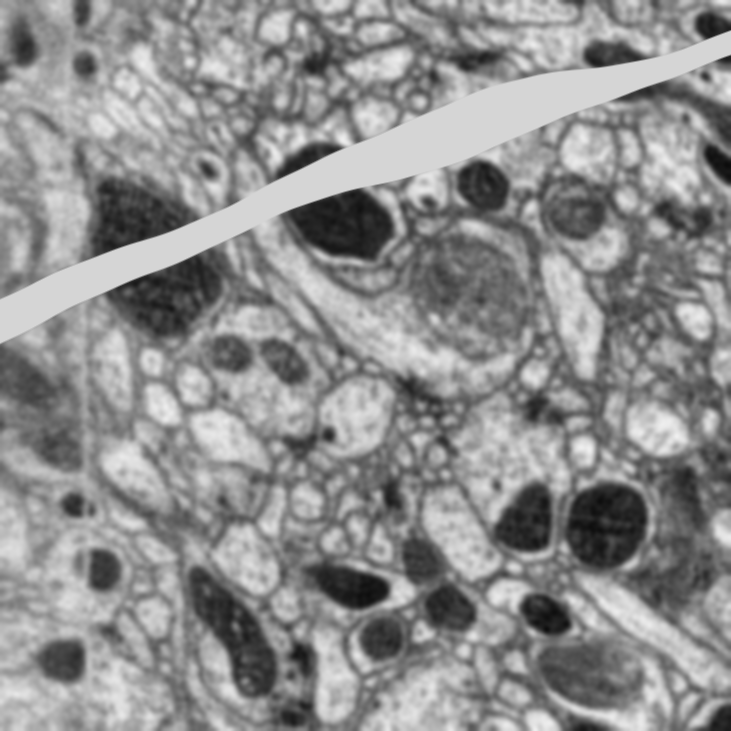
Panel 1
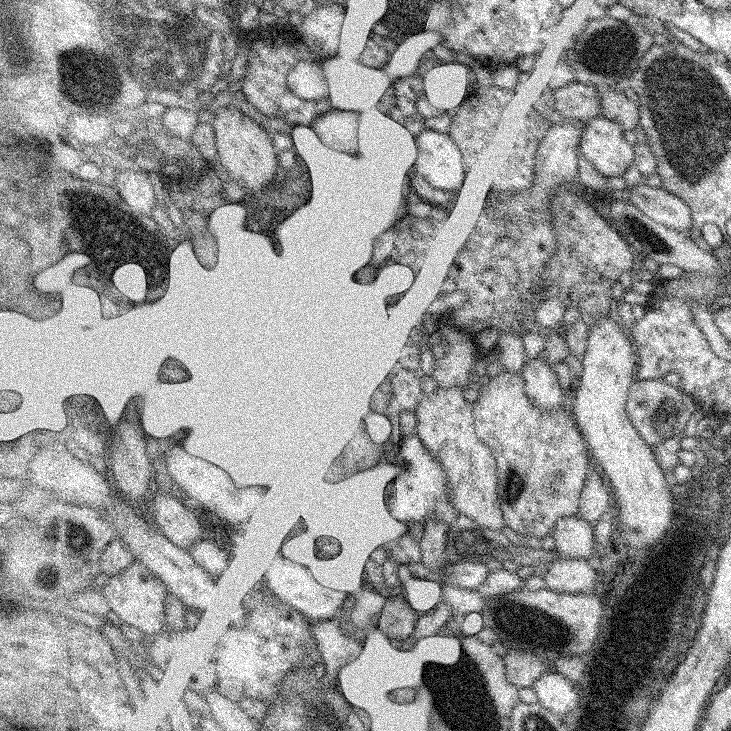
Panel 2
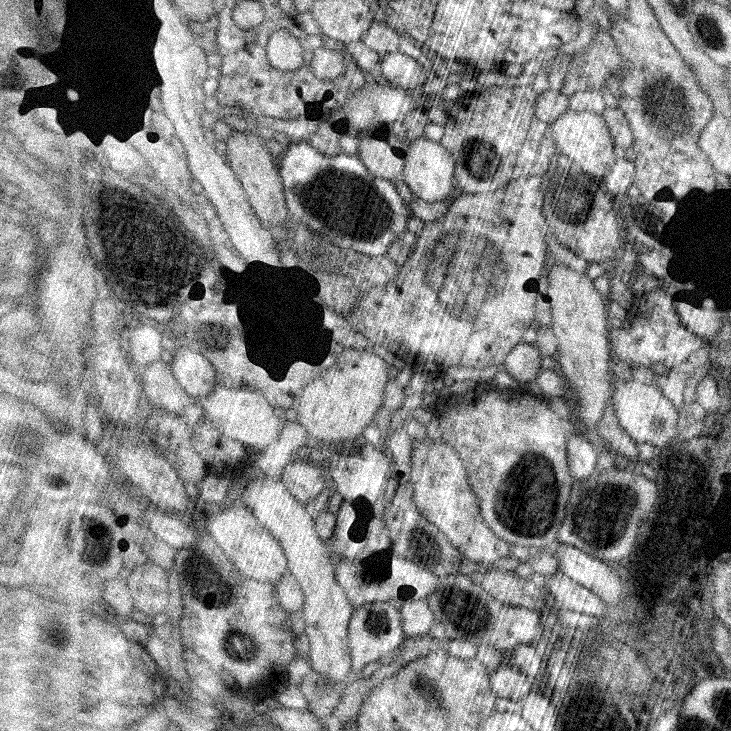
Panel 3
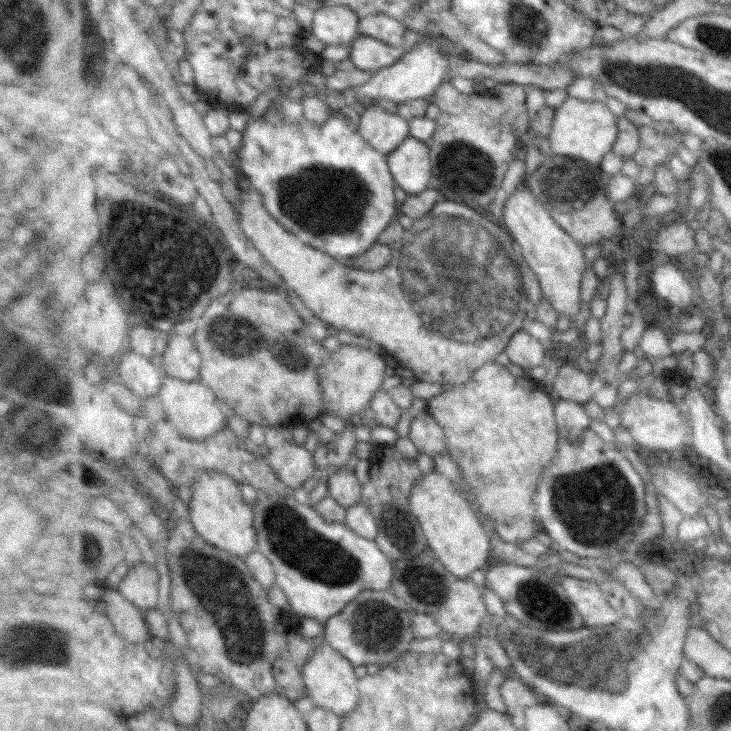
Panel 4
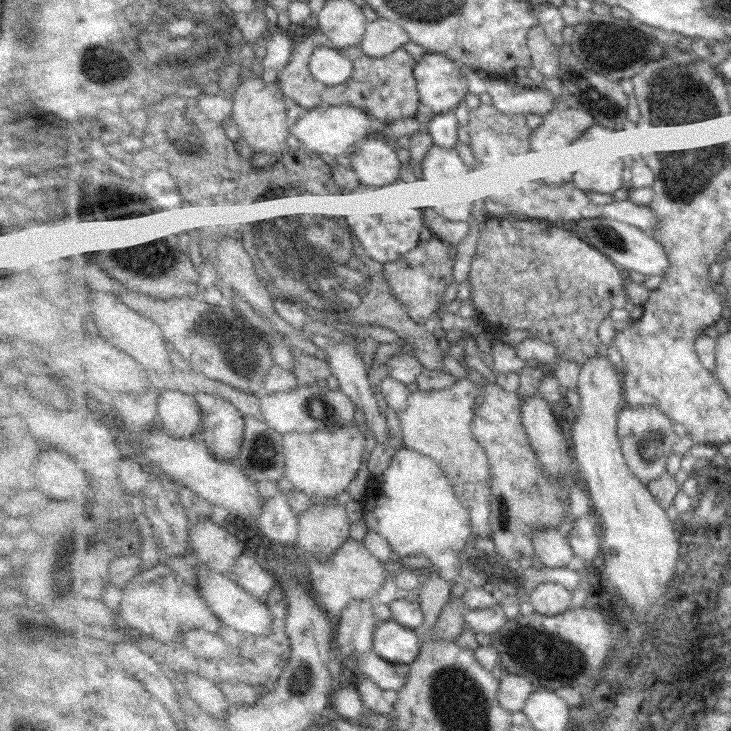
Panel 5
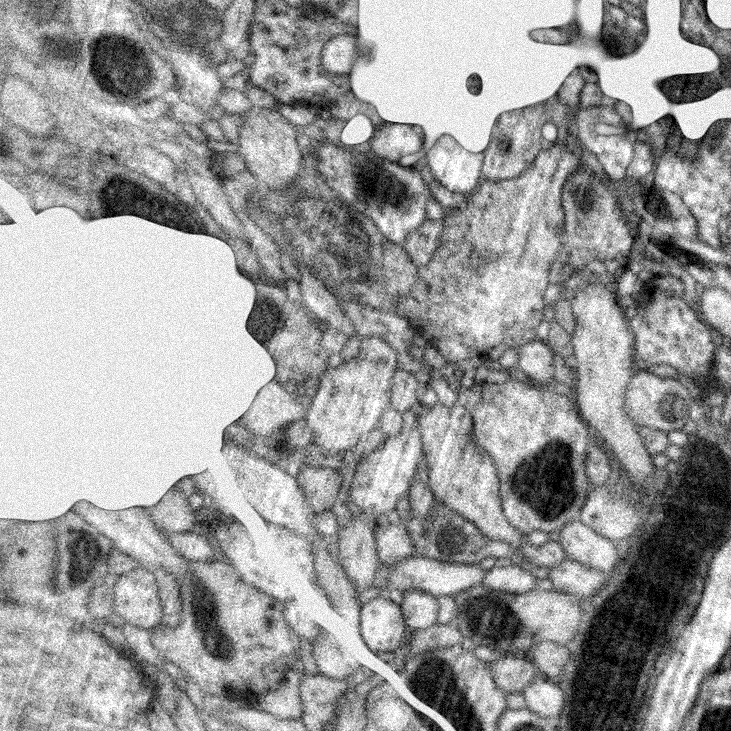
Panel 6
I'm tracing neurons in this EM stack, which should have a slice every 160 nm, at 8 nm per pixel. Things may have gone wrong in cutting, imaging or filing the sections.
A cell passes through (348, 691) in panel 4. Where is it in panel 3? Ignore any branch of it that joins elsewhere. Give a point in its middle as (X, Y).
(328, 613)

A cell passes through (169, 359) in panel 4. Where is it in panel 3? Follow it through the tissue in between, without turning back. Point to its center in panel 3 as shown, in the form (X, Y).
(198, 376)

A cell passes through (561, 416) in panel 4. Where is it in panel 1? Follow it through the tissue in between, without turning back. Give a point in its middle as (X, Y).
(584, 448)

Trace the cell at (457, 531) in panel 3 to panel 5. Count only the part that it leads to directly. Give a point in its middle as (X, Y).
(439, 424)

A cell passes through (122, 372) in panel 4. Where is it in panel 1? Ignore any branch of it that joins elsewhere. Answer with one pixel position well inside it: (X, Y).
(158, 400)

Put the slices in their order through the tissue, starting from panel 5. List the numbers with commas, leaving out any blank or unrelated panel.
5, 2, 6, 3, 1, 4

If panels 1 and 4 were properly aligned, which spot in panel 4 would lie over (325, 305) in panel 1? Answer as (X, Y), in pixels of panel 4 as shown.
(319, 290)

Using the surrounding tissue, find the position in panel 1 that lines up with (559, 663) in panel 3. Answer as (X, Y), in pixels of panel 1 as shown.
(563, 673)

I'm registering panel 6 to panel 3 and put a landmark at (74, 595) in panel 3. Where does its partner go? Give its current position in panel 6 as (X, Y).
(62, 605)

